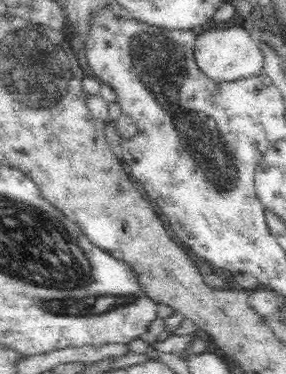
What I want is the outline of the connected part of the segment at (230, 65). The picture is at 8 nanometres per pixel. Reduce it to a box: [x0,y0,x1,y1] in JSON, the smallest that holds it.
[194,27,263,83]

